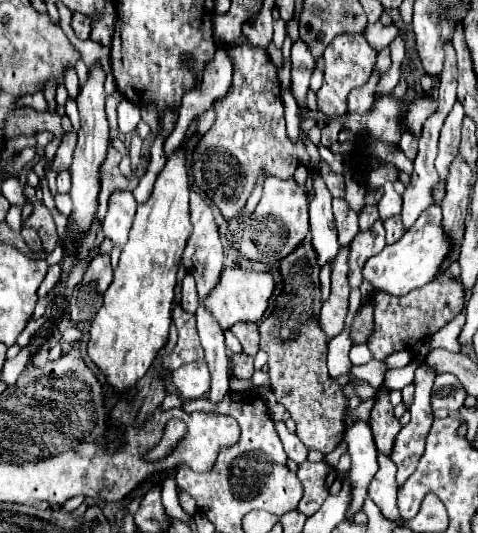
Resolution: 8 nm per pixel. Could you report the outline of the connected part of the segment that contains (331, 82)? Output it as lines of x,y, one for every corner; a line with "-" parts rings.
338,34
338,38
334,38
334,42
330,42
330,46
326,48
324,62
326,62
324,84
316,92
318,110
322,114
326,114
328,118
340,118
346,114
348,92
352,88
368,82
372,68
374,68
374,62
376,62
376,52
370,48
370,44
366,42
366,38
362,34

